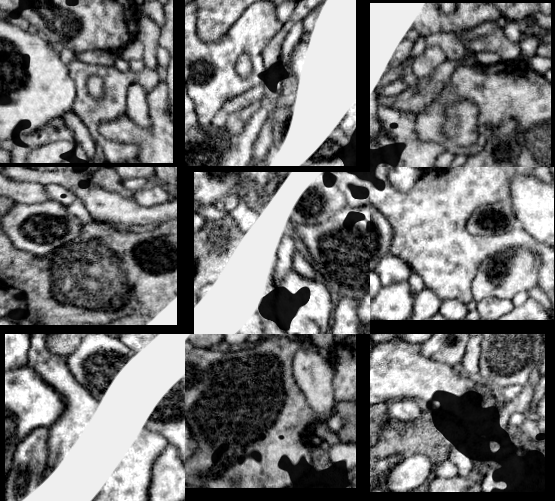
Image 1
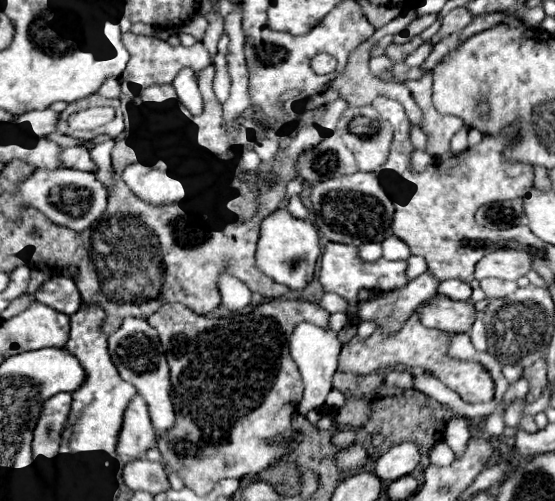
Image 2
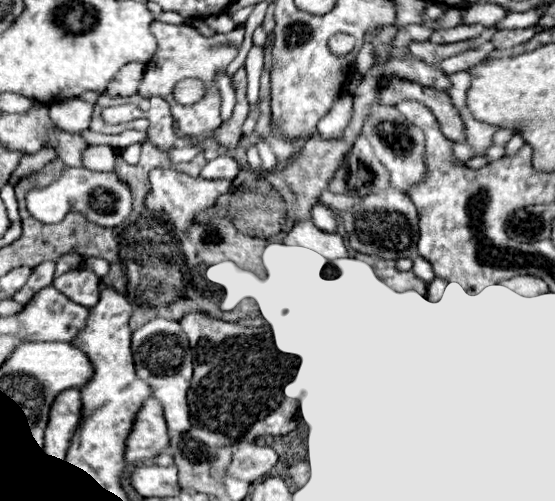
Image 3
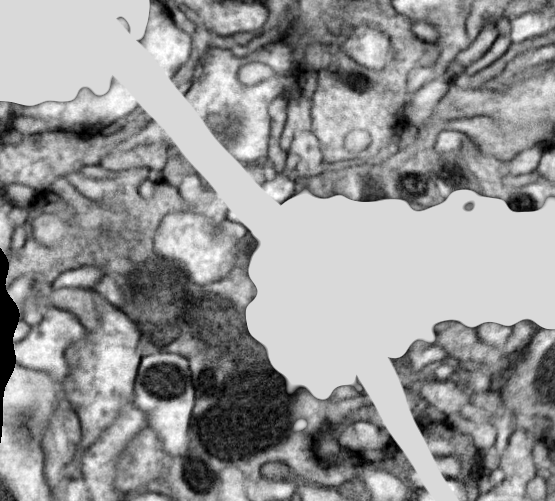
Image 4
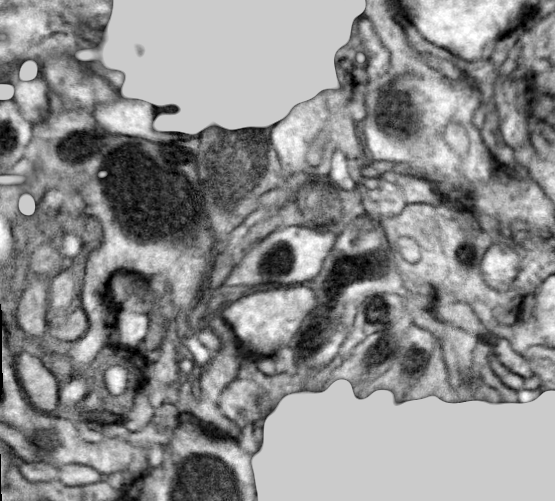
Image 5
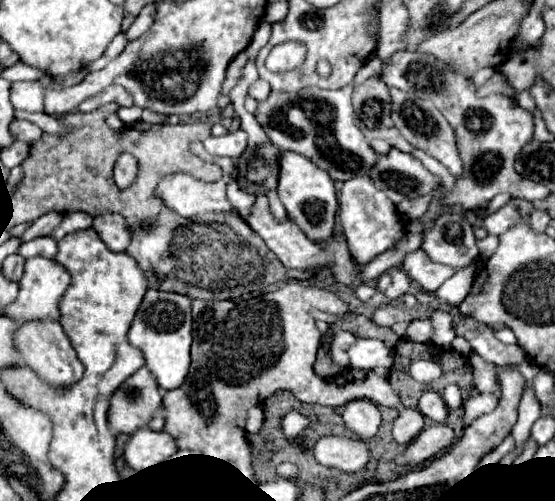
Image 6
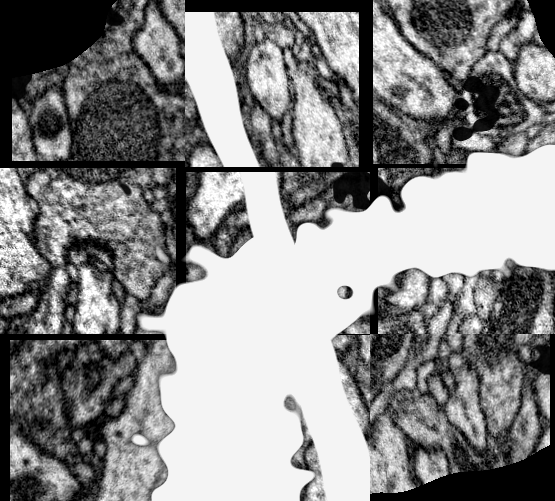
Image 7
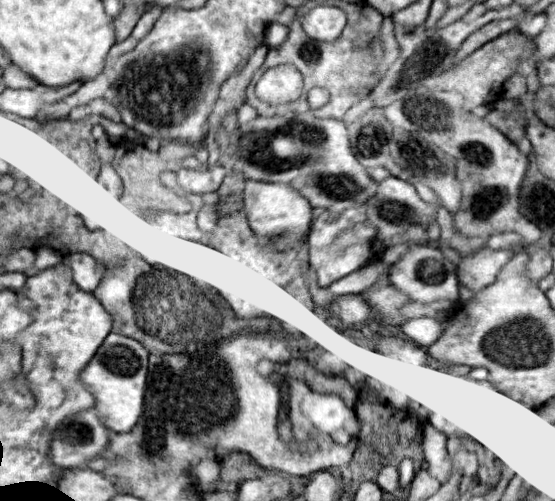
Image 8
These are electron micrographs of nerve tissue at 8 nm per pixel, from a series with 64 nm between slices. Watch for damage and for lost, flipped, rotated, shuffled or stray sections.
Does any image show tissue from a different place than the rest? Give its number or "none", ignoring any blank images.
7

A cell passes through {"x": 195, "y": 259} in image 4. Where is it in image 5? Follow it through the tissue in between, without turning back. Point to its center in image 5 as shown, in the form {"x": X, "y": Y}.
{"x": 302, "y": 118}

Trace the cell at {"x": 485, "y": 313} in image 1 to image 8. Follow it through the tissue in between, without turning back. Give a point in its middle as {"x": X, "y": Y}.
{"x": 540, "y": 265}

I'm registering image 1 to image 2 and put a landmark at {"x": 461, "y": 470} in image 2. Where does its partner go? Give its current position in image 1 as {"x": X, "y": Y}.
{"x": 467, "y": 481}

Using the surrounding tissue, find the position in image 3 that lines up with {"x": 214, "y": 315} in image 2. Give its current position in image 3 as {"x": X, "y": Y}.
{"x": 248, "y": 323}

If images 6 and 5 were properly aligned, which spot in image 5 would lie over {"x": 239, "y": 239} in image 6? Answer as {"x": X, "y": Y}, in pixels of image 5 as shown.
{"x": 254, "y": 187}

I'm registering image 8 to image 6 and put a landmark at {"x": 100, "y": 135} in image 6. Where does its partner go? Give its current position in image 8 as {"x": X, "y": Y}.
{"x": 88, "y": 147}

